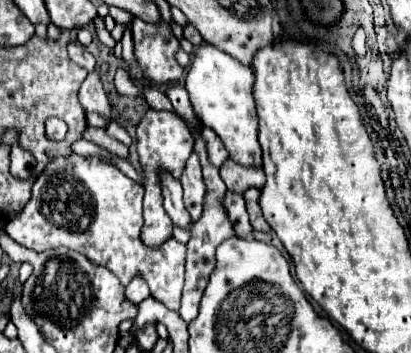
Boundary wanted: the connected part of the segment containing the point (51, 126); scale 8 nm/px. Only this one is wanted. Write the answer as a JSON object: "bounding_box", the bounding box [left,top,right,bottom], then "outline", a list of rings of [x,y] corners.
{"bounding_box":[46,118,68,140],"outline":[[[49,118],[46,120],[46,135],[52,140],[62,140],[67,133],[68,127],[61,119]]]}

